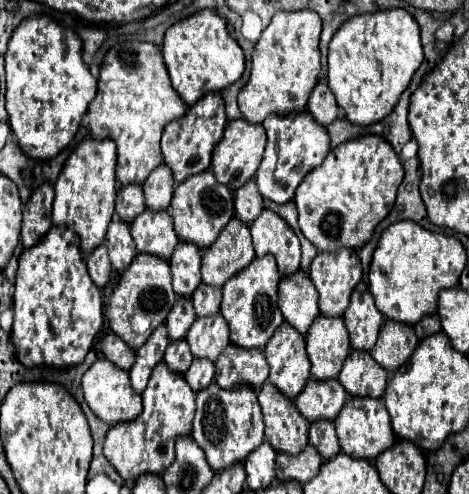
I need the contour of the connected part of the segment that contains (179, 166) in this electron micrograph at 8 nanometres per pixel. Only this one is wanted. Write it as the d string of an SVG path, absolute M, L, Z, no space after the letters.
M214 92L204 94L194 106L186 110L182 118L166 124L162 134L162 156L164 156L164 164L172 170L176 182L182 182L192 174L200 174L210 168L212 150L216 142L222 138L224 126L226 126L226 114L224 114L222 96Z

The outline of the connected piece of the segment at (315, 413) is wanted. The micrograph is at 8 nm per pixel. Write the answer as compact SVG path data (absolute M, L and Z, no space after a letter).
M308 380L304 390L296 396L298 412L308 420L334 420L346 402L346 390L334 380Z

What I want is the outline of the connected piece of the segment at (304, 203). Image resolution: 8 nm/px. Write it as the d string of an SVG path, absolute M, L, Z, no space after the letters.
M380 136L354 138L332 148L326 162L310 170L296 190L294 202L302 234L318 250L360 250L372 238L376 224L382 222L394 206L402 176L404 170L398 154Z

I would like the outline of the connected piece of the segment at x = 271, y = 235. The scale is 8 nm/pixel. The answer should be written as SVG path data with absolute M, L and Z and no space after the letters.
M264 210L250 224L256 256L272 254L282 276L294 274L300 268L300 240L292 228L272 210Z

